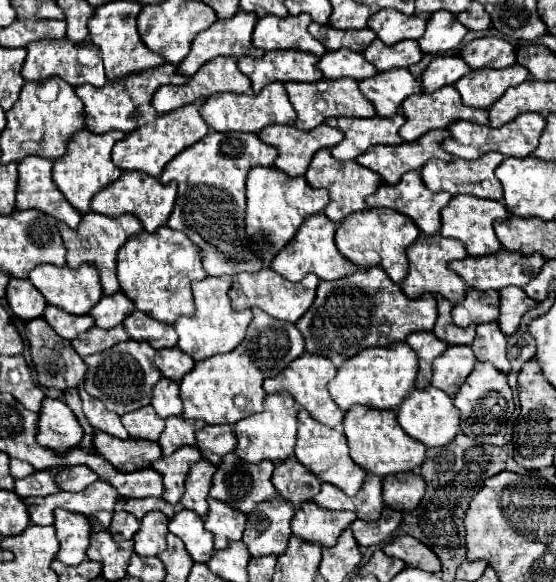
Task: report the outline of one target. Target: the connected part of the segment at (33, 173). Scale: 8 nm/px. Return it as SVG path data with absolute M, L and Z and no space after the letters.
M28 157L18 163L16 209L40 209L46 215L78 227L82 215L64 199L64 193L52 181L52 161L44 157Z

